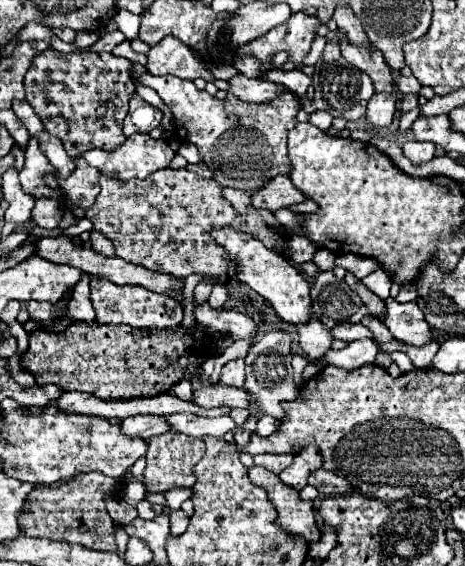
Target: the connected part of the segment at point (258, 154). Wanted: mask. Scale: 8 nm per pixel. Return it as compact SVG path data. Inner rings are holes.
M150 72L134 76L142 86L150 86L174 114L176 134L182 142L190 142L200 150L202 160L214 172L220 186L232 186L246 192L258 190L270 178L290 172L286 154L286 136L298 124L296 114L300 102L288 90L264 104L248 104L238 98L218 100L198 90L194 82L176 76L154 76Z

